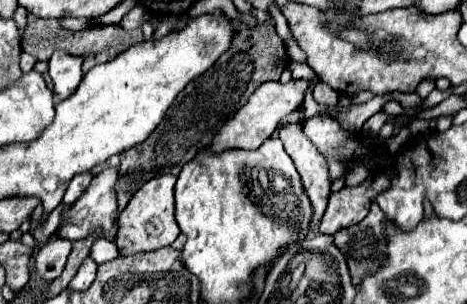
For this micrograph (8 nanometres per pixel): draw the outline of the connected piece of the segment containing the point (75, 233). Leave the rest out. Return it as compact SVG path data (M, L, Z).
M106 168L102 170L98 176L94 176L92 184L88 186L88 190L70 206L64 206L62 210L62 222L60 222L60 228L58 228L58 236L60 238L72 238L72 240L78 240L78 238L86 238L94 232L106 236L108 240L114 240L116 238L116 230L118 226L112 222L112 216L116 212L116 192L114 192L114 184L118 180L118 172L116 168Z

